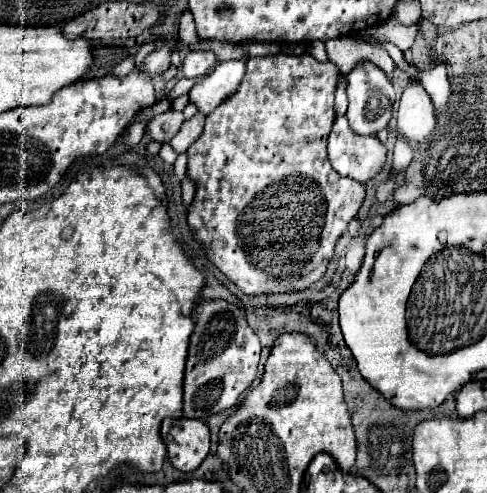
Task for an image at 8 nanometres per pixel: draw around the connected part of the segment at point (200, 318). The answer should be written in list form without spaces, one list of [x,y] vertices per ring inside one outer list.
[[[199,300],[193,308],[195,328],[189,338],[189,354],[185,362],[185,378],[183,378],[183,418],[203,420],[207,422],[211,416],[235,406],[239,396],[253,384],[259,364],[259,338],[249,328],[245,310],[237,310],[235,304],[227,300]]]

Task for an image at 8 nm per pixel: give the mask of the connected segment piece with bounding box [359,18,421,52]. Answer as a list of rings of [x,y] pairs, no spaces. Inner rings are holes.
[[[389,18],[385,22],[381,22],[379,26],[373,26],[369,30],[363,30],[359,32],[363,38],[365,36],[373,36],[377,40],[383,40],[383,42],[391,42],[395,44],[399,50],[409,50],[411,44],[413,44],[413,36],[417,36],[421,30],[419,24],[413,24],[413,26],[403,26],[399,24],[395,18]]]

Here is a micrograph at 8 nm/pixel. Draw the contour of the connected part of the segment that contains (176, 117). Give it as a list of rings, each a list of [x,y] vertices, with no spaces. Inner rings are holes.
[[[167,110],[165,114],[157,116],[155,120],[151,120],[147,124],[147,134],[157,142],[169,142],[179,132],[183,122],[185,122],[185,118],[181,112]]]

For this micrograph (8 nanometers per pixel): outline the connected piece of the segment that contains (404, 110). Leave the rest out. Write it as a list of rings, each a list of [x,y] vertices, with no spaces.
[[[417,76],[409,78],[409,84],[401,94],[397,112],[397,130],[401,138],[413,144],[423,144],[433,134],[435,124],[435,108],[427,90]]]

